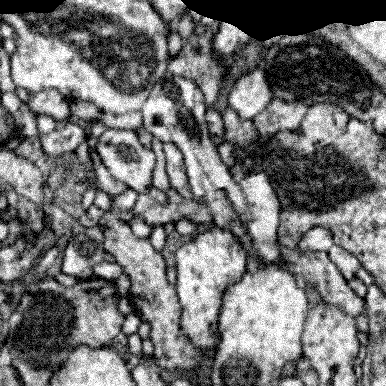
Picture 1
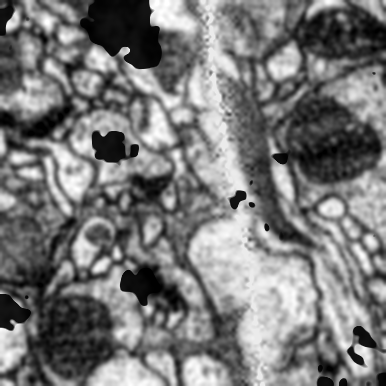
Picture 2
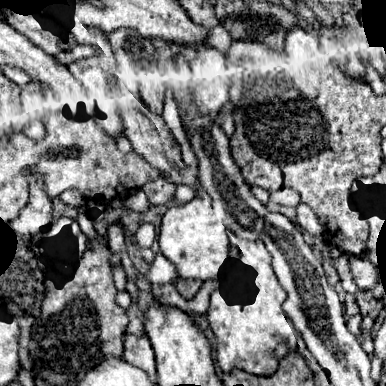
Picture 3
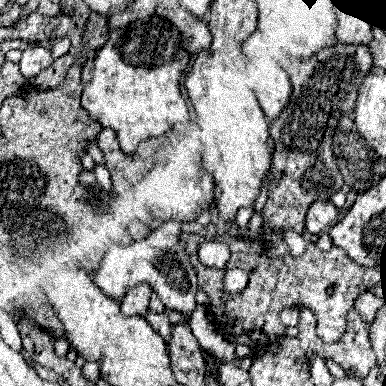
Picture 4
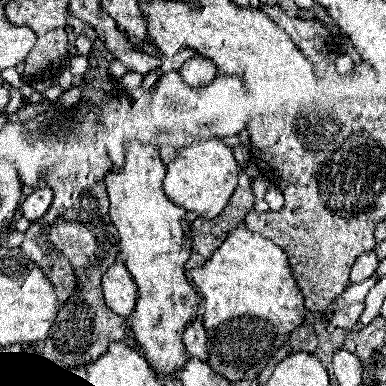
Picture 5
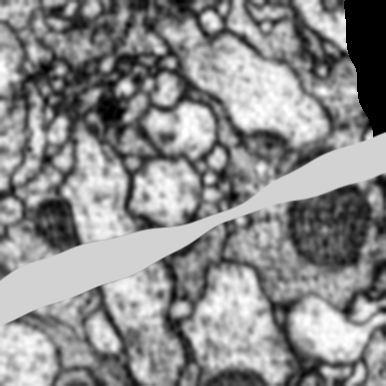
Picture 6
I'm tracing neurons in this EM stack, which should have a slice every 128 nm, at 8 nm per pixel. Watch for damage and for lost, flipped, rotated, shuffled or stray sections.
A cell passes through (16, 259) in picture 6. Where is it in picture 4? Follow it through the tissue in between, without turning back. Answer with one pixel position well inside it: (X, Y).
(325, 88)

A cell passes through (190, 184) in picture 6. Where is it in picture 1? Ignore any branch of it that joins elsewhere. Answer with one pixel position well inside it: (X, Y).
(212, 260)

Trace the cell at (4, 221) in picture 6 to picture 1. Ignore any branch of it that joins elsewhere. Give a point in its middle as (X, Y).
(86, 248)

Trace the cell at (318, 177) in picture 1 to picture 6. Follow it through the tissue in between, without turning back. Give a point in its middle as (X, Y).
(325, 237)

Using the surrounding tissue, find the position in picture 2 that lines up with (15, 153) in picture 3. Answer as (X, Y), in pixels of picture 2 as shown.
(49, 148)

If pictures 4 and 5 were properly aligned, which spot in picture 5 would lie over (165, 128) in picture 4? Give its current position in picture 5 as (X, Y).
(217, 257)

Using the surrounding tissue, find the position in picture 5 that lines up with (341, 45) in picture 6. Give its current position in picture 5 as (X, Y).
(370, 45)

